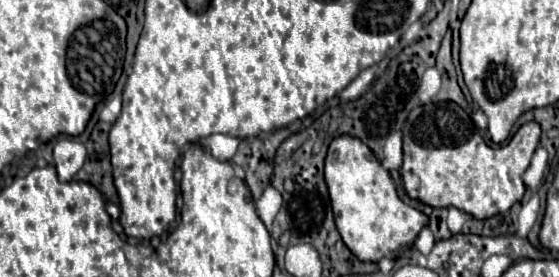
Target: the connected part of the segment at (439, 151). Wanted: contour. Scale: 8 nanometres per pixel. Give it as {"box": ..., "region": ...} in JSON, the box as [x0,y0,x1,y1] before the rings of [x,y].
{"box":[403,101,541,219],"region":[[[451,101],[429,103],[409,113],[403,127],[403,167],[405,191],[429,207],[457,207],[475,219],[489,219],[509,211],[523,199],[523,173],[539,145],[541,127],[525,123],[513,139],[493,149],[485,145],[471,117]]]}

